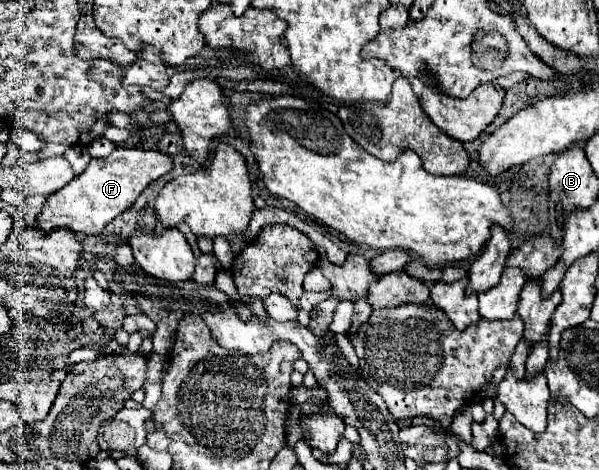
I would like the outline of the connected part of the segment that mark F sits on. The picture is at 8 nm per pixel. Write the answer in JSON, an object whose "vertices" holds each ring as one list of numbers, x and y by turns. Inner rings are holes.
{"vertices":[[115,148,107,158,91,160,83,174,75,176,65,188,47,196,49,232,55,228,69,228,83,236,101,234,101,230,127,210,153,180,161,178,171,168,173,162,167,154,143,148]]}

